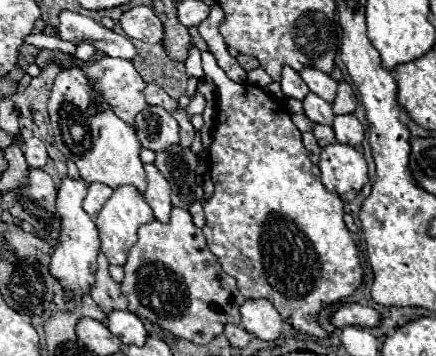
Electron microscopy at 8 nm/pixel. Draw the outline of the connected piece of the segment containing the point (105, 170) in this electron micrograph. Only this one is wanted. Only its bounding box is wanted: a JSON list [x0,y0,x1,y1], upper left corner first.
[48,67,146,193]

